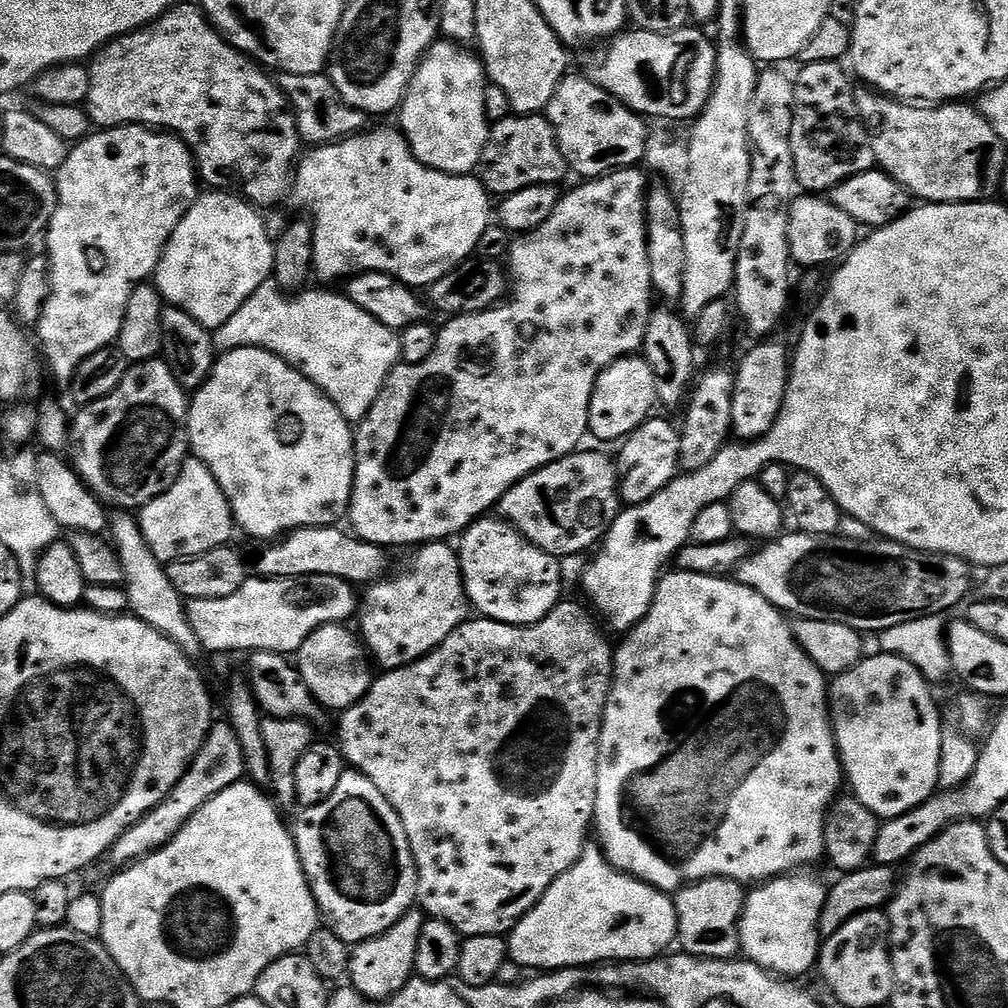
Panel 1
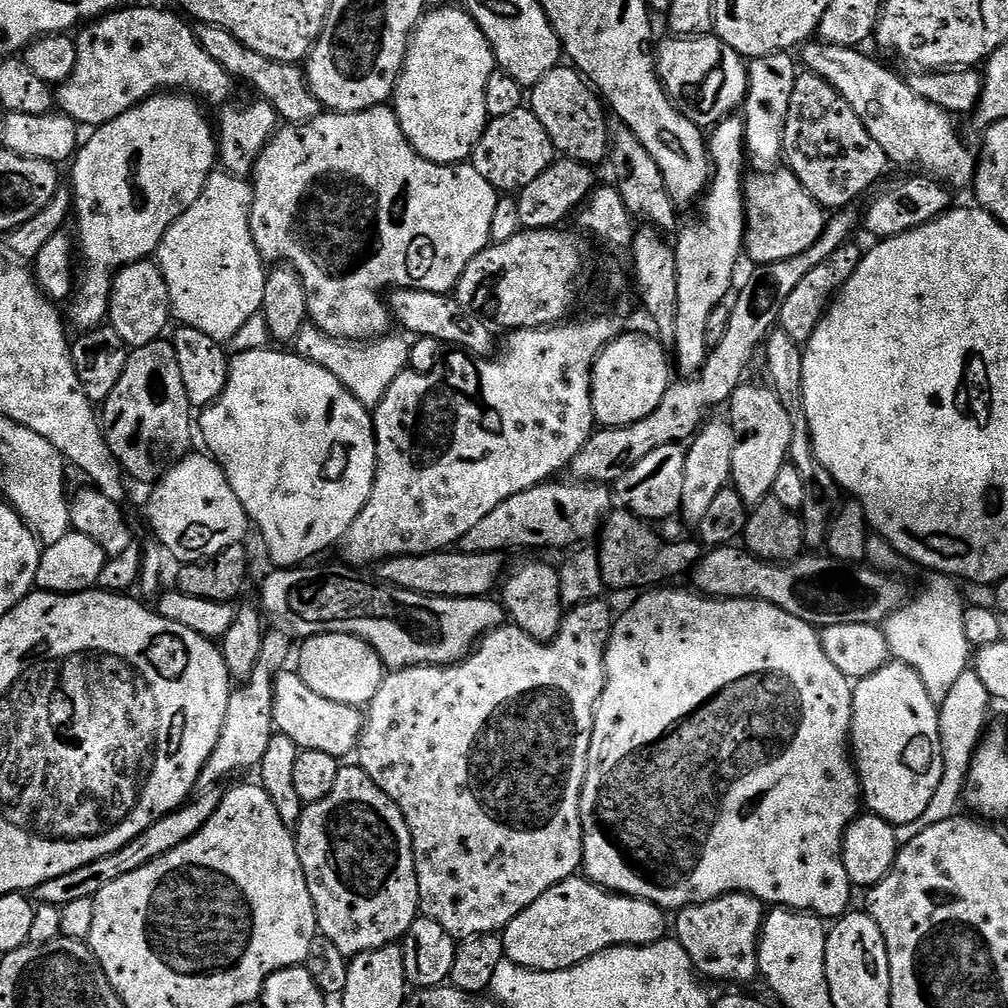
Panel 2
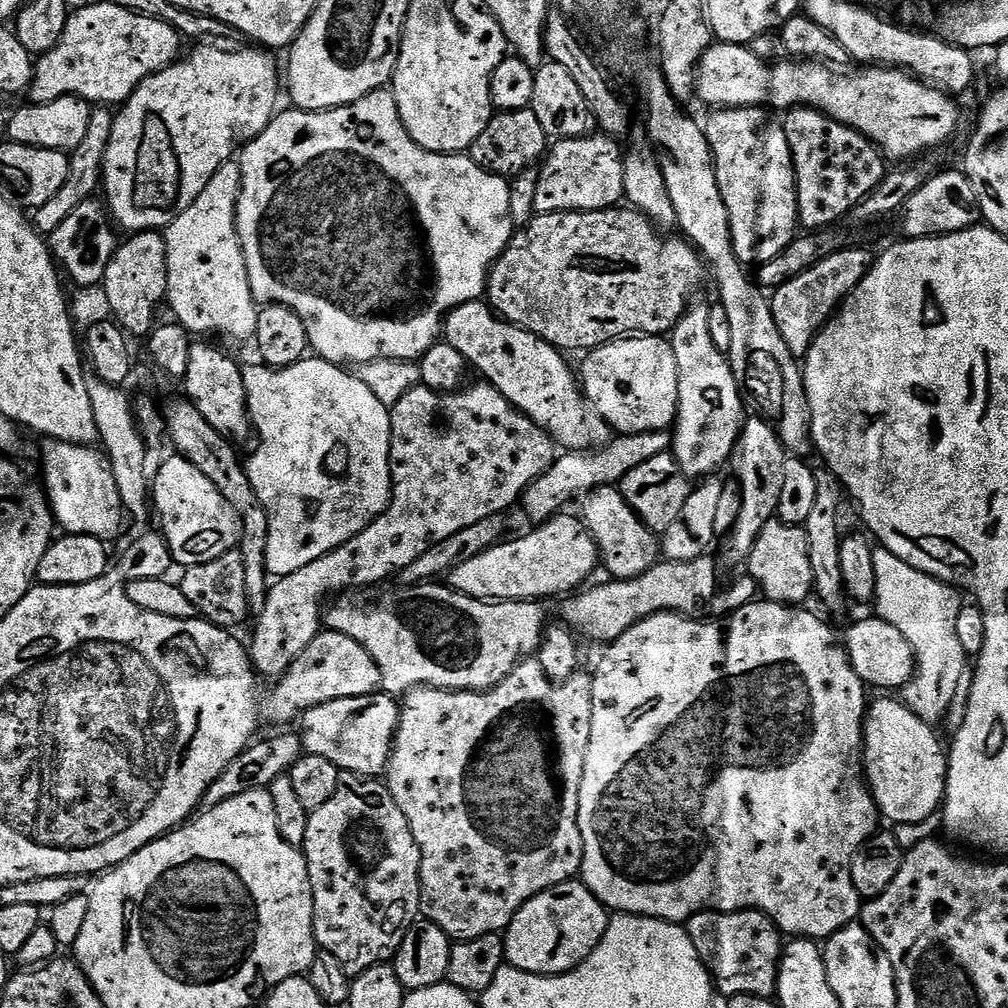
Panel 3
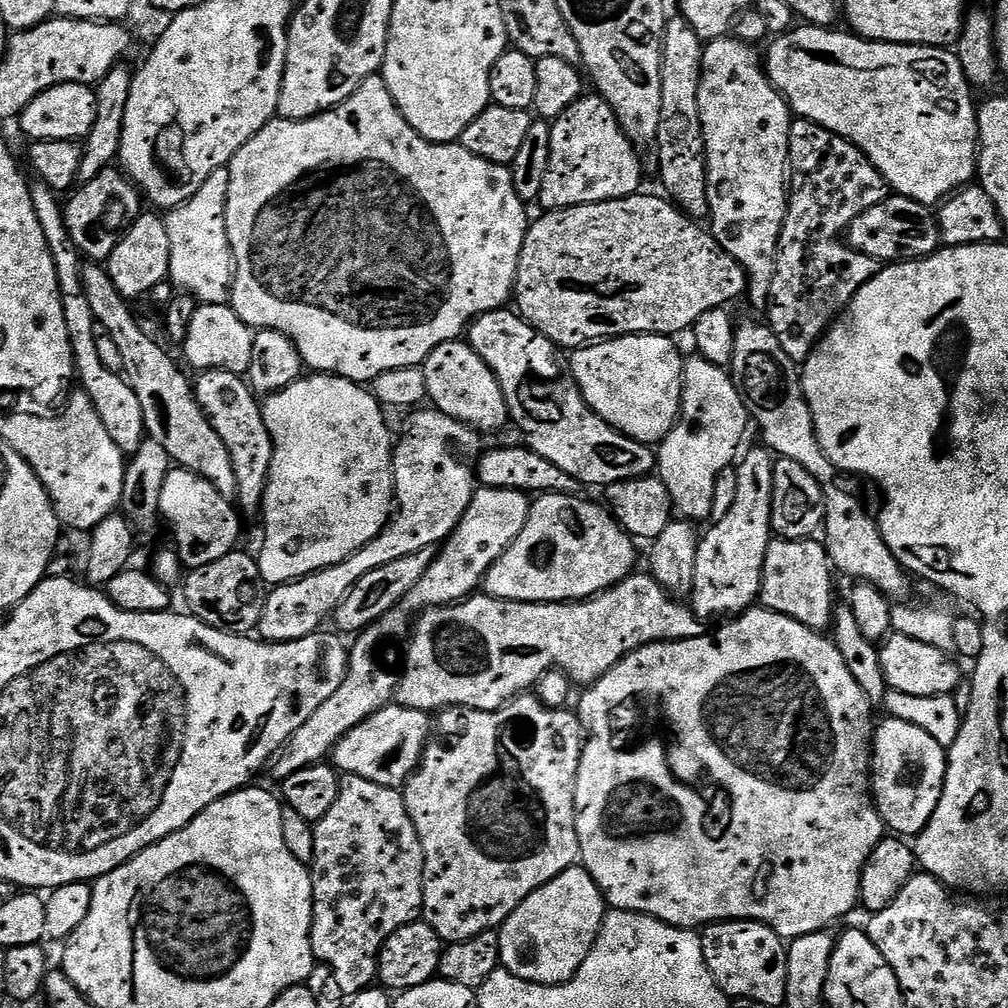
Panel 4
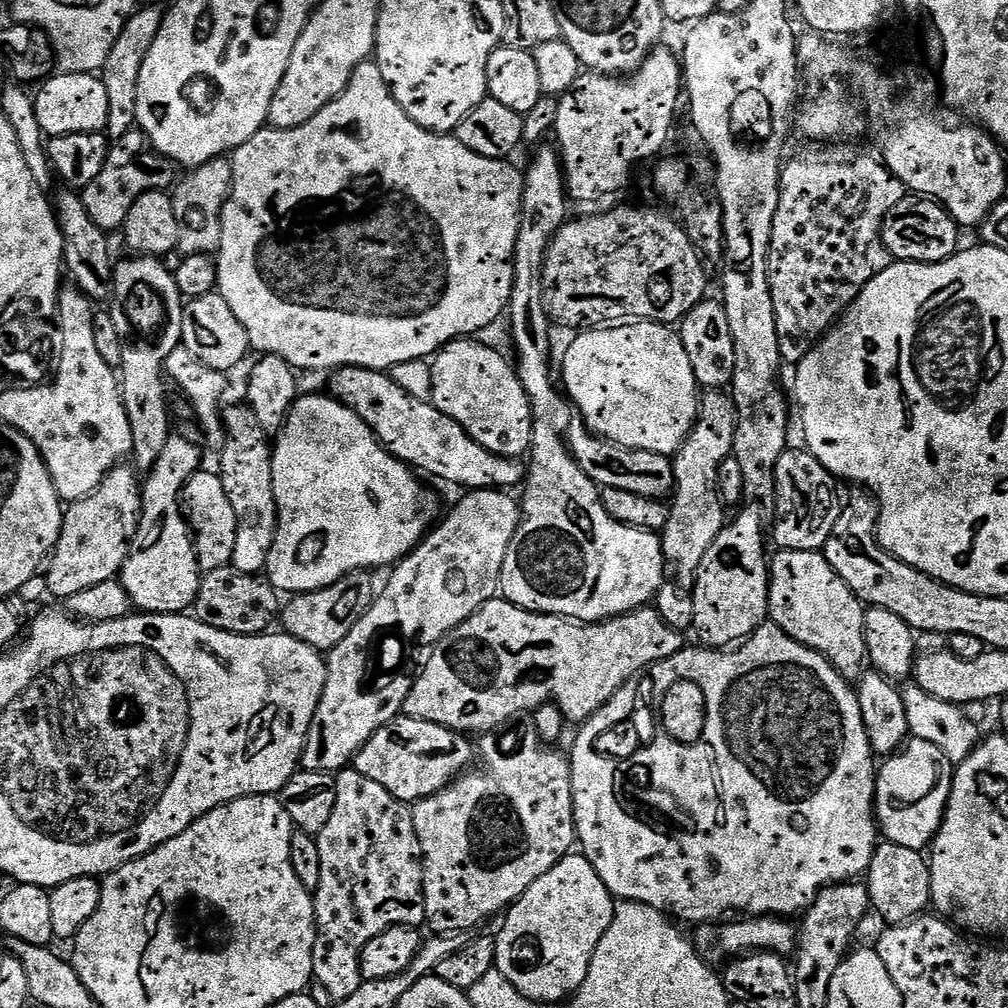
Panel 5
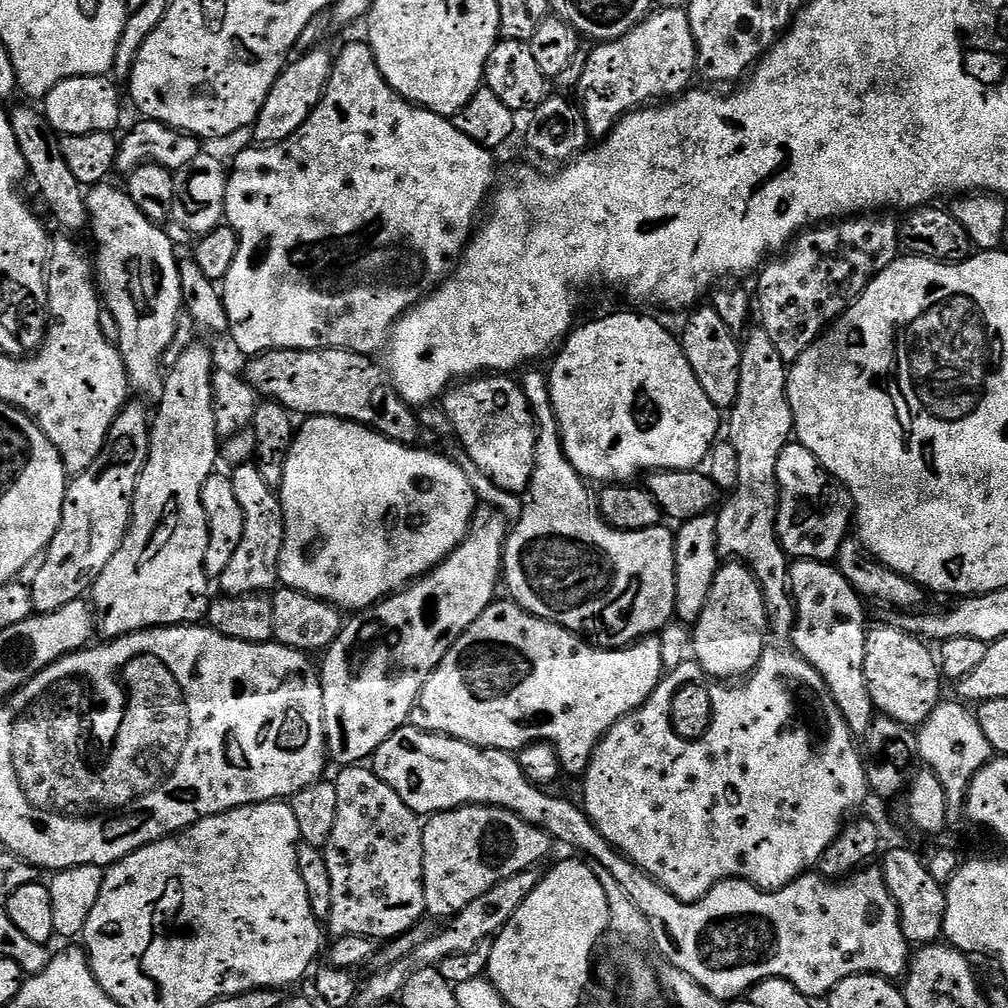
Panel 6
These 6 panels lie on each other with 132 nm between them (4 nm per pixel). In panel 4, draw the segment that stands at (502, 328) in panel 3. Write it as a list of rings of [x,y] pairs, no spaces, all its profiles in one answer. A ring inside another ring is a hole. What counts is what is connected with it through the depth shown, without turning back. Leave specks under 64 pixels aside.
[[[512,310],[487,312],[477,316],[466,329],[466,343],[480,355],[482,362],[486,362],[486,366],[490,366],[490,370],[498,378],[511,423],[516,423],[528,435],[527,447],[542,454],[546,462],[554,462],[558,470],[566,470],[566,474],[570,474],[570,478],[574,478],[581,486],[607,486],[614,482],[650,476],[657,471],[657,453],[649,445],[624,436],[617,428],[610,427],[584,401],[570,371],[569,357],[554,342],[550,342],[550,338],[546,338],[538,330],[534,330],[534,326],[525,322],[523,316]]]

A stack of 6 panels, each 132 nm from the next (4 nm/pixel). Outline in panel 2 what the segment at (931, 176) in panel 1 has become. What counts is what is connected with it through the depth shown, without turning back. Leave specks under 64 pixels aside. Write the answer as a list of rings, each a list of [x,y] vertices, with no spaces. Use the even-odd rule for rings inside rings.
[[[813,38],[798,52],[798,60],[807,71],[826,78],[846,102],[862,118],[862,126],[870,130],[870,138],[882,146],[893,165],[920,164],[919,171],[931,174],[947,184],[949,189],[964,188],[976,179],[977,153],[960,141],[956,124],[949,113],[943,112],[934,102],[926,102],[908,85],[907,79],[891,72],[860,48],[834,46],[830,42]]]

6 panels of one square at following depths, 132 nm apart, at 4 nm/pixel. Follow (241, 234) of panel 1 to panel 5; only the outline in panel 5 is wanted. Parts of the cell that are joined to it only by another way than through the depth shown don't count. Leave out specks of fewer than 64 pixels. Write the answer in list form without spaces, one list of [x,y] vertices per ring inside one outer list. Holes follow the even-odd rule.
[[[221,158],[191,169],[171,193],[174,218],[178,218],[179,251],[193,256],[199,252],[215,253],[220,246],[224,203],[232,192],[232,162]]]

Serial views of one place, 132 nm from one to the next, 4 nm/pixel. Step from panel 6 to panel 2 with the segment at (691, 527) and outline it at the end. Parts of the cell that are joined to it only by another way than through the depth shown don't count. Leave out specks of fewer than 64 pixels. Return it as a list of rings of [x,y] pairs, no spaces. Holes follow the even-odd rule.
[[[736,114],[727,116],[711,129],[707,141],[714,171],[712,179],[708,181],[708,190],[702,197],[704,209],[700,212],[700,220],[694,221],[689,228],[681,227],[680,237],[674,240],[678,266],[678,318],[674,326],[674,364],[675,367],[677,364],[684,371],[681,373],[688,378],[695,376],[704,366],[704,360],[710,351],[710,314],[714,314],[719,304],[729,299],[733,291],[732,279],[736,276],[736,263],[739,262],[740,256],[742,260],[742,253],[745,251],[746,145],[743,119]]]

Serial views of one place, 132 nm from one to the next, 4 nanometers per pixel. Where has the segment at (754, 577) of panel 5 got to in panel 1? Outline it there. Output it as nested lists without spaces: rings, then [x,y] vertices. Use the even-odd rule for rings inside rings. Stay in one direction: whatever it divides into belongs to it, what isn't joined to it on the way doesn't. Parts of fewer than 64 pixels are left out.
[[[769,338],[753,343],[753,348],[745,354],[740,360],[740,365],[735,365],[734,371],[736,373],[736,381],[734,382],[734,410],[732,411],[732,432],[734,433],[735,439],[740,442],[747,442],[750,440],[759,440],[760,437],[767,434],[770,430],[770,426],[774,426],[774,422],[778,418],[778,414],[782,410],[784,405],[784,399],[786,398],[786,390],[788,389],[788,373],[790,371],[790,348],[780,341],[780,338]]]

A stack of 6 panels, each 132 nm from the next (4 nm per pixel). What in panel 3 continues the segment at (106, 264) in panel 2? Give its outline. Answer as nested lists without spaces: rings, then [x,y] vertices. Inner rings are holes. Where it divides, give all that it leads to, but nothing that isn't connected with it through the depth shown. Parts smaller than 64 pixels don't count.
[[[203,46],[193,48],[196,49],[189,56],[187,54],[181,55],[176,63],[171,64],[169,68],[155,72],[153,76],[143,80],[132,91],[131,98],[124,101],[122,107],[115,113],[112,121],[110,142],[106,146],[106,154],[104,155],[102,196],[104,192],[105,197],[103,196],[103,199],[106,201],[106,207],[113,221],[121,229],[124,227],[126,230],[125,233],[135,234],[167,228],[170,222],[174,222],[174,218],[179,212],[186,210],[186,206],[190,206],[190,202],[194,202],[194,198],[198,198],[198,194],[202,194],[202,190],[206,190],[206,182],[210,182],[210,178],[218,170],[218,166],[222,166],[226,161],[233,159],[241,146],[253,140],[258,134],[262,134],[262,130],[266,130],[266,126],[271,122],[274,113],[277,111],[276,91],[279,88],[281,91],[282,76],[281,73],[280,76],[276,73],[276,60],[272,57],[275,55],[271,51],[259,46],[244,46],[235,52],[223,52],[217,48],[206,48]]]

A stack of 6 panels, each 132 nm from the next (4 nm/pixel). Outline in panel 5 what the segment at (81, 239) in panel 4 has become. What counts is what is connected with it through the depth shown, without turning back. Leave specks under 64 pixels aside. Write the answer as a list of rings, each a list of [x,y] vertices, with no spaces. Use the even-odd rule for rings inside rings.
[[[133,130],[109,147],[106,166],[102,166],[102,174],[90,182],[90,186],[82,189],[84,205],[90,218],[103,232],[115,233],[114,230],[123,229],[126,214],[130,214],[130,206],[142,198],[144,192],[159,192],[168,190],[177,183],[177,165],[170,158],[158,154],[152,149],[148,137],[139,130]]]

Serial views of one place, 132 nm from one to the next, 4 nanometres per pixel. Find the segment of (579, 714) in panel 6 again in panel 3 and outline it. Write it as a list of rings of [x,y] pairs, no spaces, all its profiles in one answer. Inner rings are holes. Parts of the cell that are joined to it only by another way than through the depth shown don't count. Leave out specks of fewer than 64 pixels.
[[[706,555],[690,562],[657,562],[638,578],[609,579],[608,584],[600,584],[589,592],[577,591],[571,598],[563,601],[563,623],[577,637],[611,642],[626,634],[630,626],[659,612],[678,612],[681,616],[691,616],[693,620],[723,620],[731,612],[753,603],[758,596],[758,585],[751,576],[741,574],[733,582],[732,588],[716,592],[720,576],[716,573],[716,564],[712,559],[711,555]],[[440,582],[395,587],[396,588],[385,587],[383,590],[380,590],[385,590],[385,592],[377,591],[377,589],[372,586],[363,590],[345,590],[339,593],[339,595],[327,605],[326,611],[322,616],[322,624],[327,631],[346,634],[350,638],[354,638],[354,642],[361,644],[370,654],[370,658],[374,658],[374,662],[380,671],[380,688],[387,692],[389,696],[400,698],[403,697],[405,692],[410,692],[414,688],[422,688],[425,686],[430,688],[451,688],[454,692],[486,692],[488,689],[501,684],[503,680],[515,670],[516,665],[519,664],[521,660],[529,659],[529,657],[539,649],[540,640],[544,637],[546,619],[544,620],[543,607],[545,605],[543,603],[534,600],[497,600],[495,602],[475,600],[469,596],[464,596],[460,592],[453,592],[451,588]]]

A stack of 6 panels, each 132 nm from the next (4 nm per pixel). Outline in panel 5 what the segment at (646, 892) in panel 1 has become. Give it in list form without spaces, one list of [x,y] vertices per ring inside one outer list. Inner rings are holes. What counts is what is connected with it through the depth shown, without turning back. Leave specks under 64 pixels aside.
[[[583,854],[564,856],[554,870],[546,870],[546,874],[542,874],[542,878],[538,878],[538,882],[534,882],[534,886],[507,909],[504,925],[496,936],[495,971],[501,972],[521,994],[541,1006],[567,1001],[579,992],[582,982],[586,982],[594,950],[598,950],[598,942],[602,942],[610,930],[612,919],[614,897],[606,890],[602,878],[598,878],[592,863]]]

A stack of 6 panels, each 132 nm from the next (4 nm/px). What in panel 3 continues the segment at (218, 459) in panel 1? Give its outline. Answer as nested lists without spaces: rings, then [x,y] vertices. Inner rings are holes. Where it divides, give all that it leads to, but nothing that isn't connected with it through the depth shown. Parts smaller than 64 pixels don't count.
[[[305,358],[294,366],[285,368],[269,368],[263,362],[255,362],[243,369],[244,385],[248,395],[248,419],[251,427],[260,435],[260,445],[246,460],[246,471],[250,478],[250,486],[254,486],[254,494],[258,494],[258,502],[268,515],[268,541],[266,542],[266,566],[273,577],[279,578],[294,574],[294,570],[302,570],[302,566],[310,566],[310,562],[318,562],[326,554],[333,552],[338,546],[350,542],[350,538],[365,528],[371,520],[376,520],[385,510],[392,497],[392,475],[390,474],[390,418],[389,405],[378,402],[378,398],[366,387],[359,375],[352,376],[347,367],[332,364],[319,358]]]

